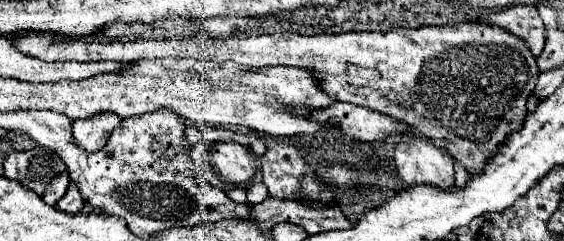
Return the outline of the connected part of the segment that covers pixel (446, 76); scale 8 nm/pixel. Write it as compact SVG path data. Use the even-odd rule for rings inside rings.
M461 22L459 26L423 26L417 30L389 30L389 32L345 32L345 34L335 34L335 36L301 36L301 34L293 34L293 32L277 32L277 34L261 34L261 36L249 36L249 38L227 38L227 40L217 40L217 38L189 38L189 40L139 40L139 42L85 42L85 40L63 40L63 38L53 38L49 34L43 32L23 32L17 40L17 48L27 54L27 56L35 56L41 60L79 60L79 62L91 62L91 60L115 60L115 62L135 62L135 60L143 60L143 58L197 58L197 60L211 60L211 62L235 62L241 66L249 66L249 68L269 68L269 66L295 66L295 68L309 68L315 70L315 78L321 82L321 88L335 100L341 102L349 102L355 106L363 106L369 110L377 110L381 114L387 114L391 118L399 118L401 122L409 124L415 128L415 132L431 138L435 142L435 146L439 148L447 148L451 152L453 158L457 158L465 170L479 170L479 162L483 162L483 158L487 158L487 154L491 154L491 150L495 150L495 142L499 142L499 138L503 138L503 134L507 134L507 130L513 130L515 126L519 126L519 122L523 122L525 114L527 114L527 98L531 96L531 90L537 82L539 70L537 70L537 58L531 54L531 50L527 48L527 44L517 38L515 34L499 28L499 26L487 26L487 24L471 24L471 22Z

